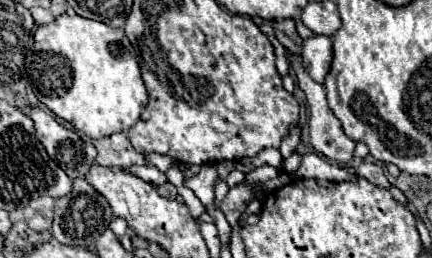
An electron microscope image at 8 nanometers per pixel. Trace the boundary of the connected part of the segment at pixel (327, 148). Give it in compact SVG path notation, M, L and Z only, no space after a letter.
M298 56L290 58L290 64L298 76L298 86L306 94L310 106L310 142L318 154L338 164L348 164L354 154L354 140L344 134L342 122L328 108L326 92L322 84L316 84L302 66Z

